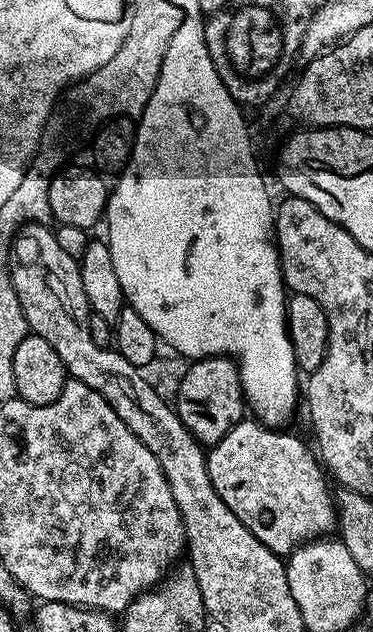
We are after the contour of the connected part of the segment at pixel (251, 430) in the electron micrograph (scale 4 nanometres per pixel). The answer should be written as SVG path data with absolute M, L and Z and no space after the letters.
M245 419L211 446L206 456L210 483L214 483L214 491L218 491L222 503L270 551L291 555L301 545L336 529L336 506L317 454L313 450L312 454L294 434L280 432L284 431L255 419Z

